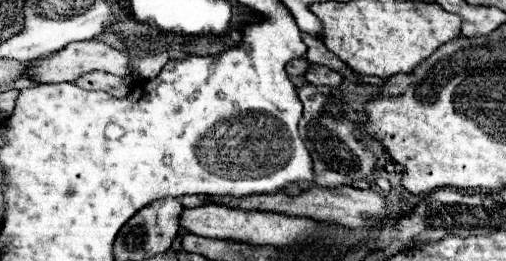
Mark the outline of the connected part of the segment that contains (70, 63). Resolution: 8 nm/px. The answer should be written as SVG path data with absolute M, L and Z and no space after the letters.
M86 40L86 42L72 42L72 44L64 46L62 50L50 54L50 56L32 60L28 64L26 72L36 82L76 82L82 74L88 74L88 72L94 72L94 70L102 70L102 72L110 72L110 74L126 78L126 76L134 76L128 70L128 62L130 62L128 54L122 54L122 52L114 50L112 46L106 46L102 42Z

